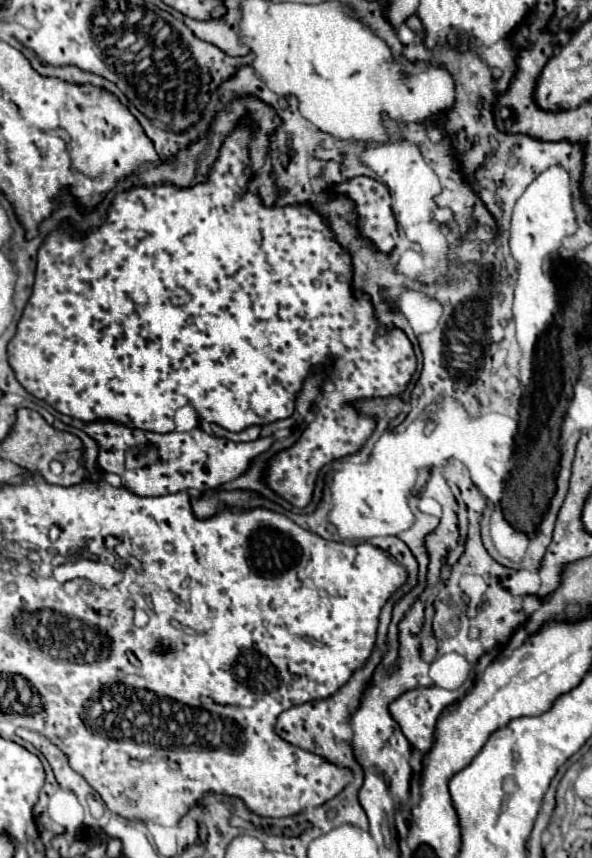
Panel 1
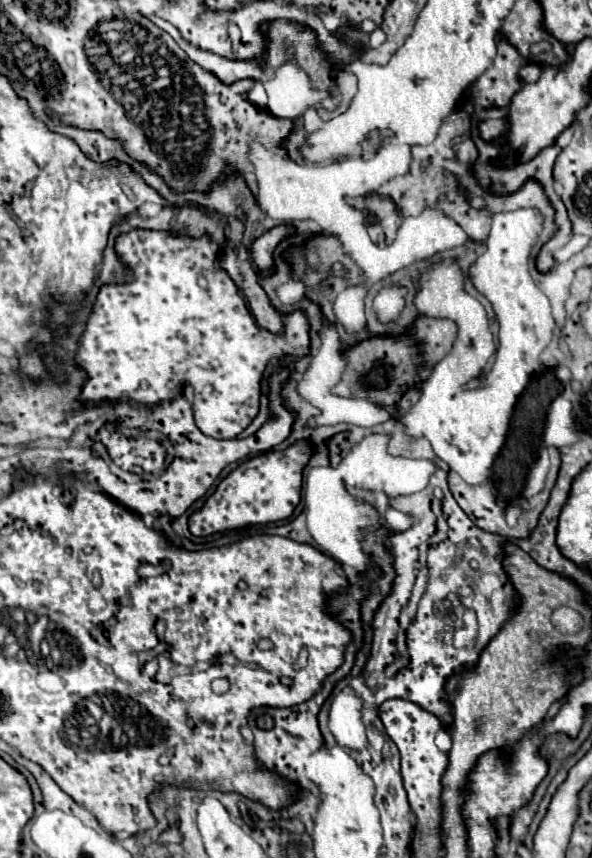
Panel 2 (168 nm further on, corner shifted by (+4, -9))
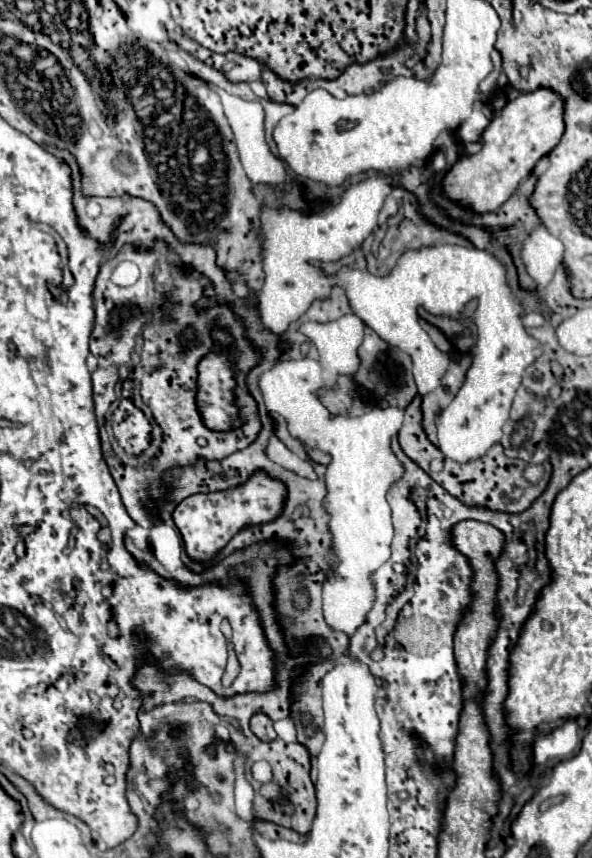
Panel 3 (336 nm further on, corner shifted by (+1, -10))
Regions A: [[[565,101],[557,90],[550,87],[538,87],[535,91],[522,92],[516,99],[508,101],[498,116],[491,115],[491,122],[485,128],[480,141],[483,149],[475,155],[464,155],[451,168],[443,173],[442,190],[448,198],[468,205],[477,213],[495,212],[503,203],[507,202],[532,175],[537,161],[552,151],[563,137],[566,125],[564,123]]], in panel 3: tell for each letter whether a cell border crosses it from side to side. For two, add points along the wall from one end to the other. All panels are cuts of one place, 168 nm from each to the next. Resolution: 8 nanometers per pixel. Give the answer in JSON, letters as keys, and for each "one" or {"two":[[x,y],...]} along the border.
{"A":"one"}

